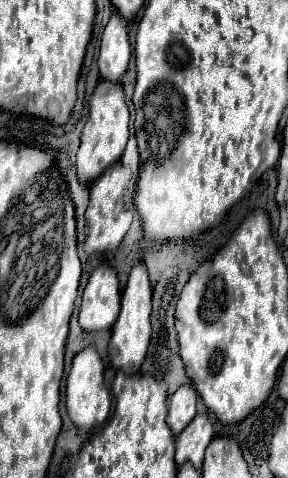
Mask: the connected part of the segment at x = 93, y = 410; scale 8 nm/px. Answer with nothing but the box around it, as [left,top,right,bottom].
[66,345,112,431]

